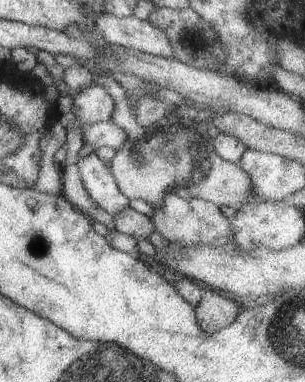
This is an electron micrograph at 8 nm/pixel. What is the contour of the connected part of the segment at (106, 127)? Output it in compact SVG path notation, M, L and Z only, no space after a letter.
M112 121L86 125L82 132L83 145L90 146L94 151L99 149L100 146L110 146L110 148L118 150L127 140L126 131Z

